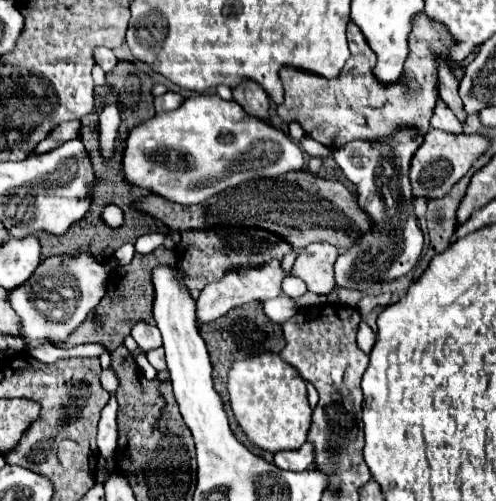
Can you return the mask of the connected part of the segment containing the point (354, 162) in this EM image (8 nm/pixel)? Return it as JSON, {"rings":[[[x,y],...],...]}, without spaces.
{"rings":[[[400,129],[396,137],[388,137],[388,141],[382,143],[394,143],[402,145],[402,155],[394,155],[392,161],[386,161],[382,155],[376,159],[376,143],[368,141],[354,141],[344,145],[344,149],[334,149],[332,157],[342,169],[342,173],[356,185],[356,199],[360,209],[368,213],[368,219],[372,221],[372,229],[356,241],[356,245],[348,247],[340,253],[340,257],[334,263],[334,291],[328,297],[330,303],[338,303],[338,289],[358,289],[368,291],[372,285],[398,279],[406,275],[418,261],[422,253],[422,229],[418,225],[418,219],[414,215],[414,195],[412,185],[408,177],[408,167],[412,161],[412,153],[420,147],[420,141],[424,141],[424,133],[416,133],[416,129]]]}

